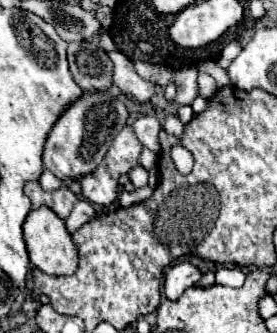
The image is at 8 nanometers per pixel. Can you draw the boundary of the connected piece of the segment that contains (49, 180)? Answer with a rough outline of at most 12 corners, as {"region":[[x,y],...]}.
{"region":[[44,170],[38,182],[44,190],[56,190],[68,180],[56,178],[50,170]]}

